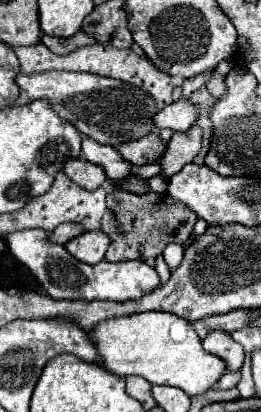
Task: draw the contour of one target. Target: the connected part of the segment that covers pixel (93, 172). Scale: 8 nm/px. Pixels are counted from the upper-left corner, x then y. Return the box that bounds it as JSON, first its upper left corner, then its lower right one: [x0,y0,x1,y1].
[63,157,107,191]

